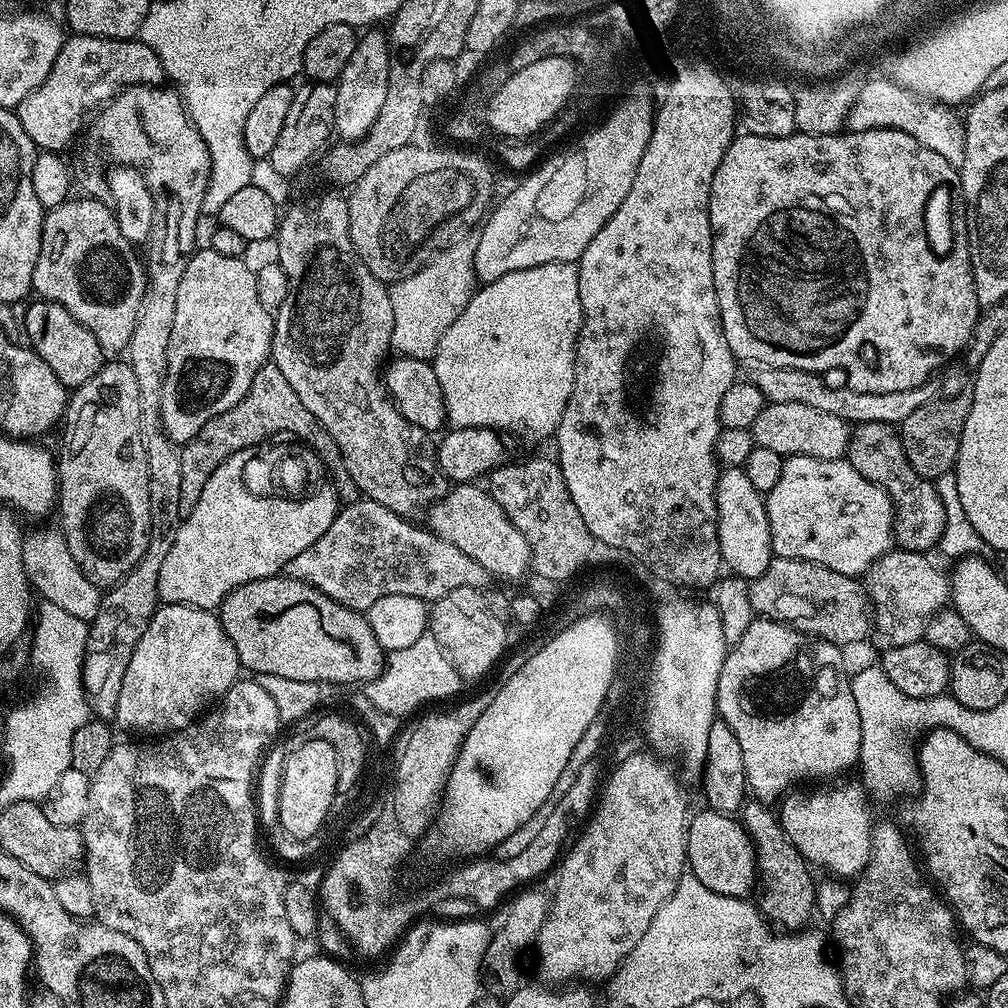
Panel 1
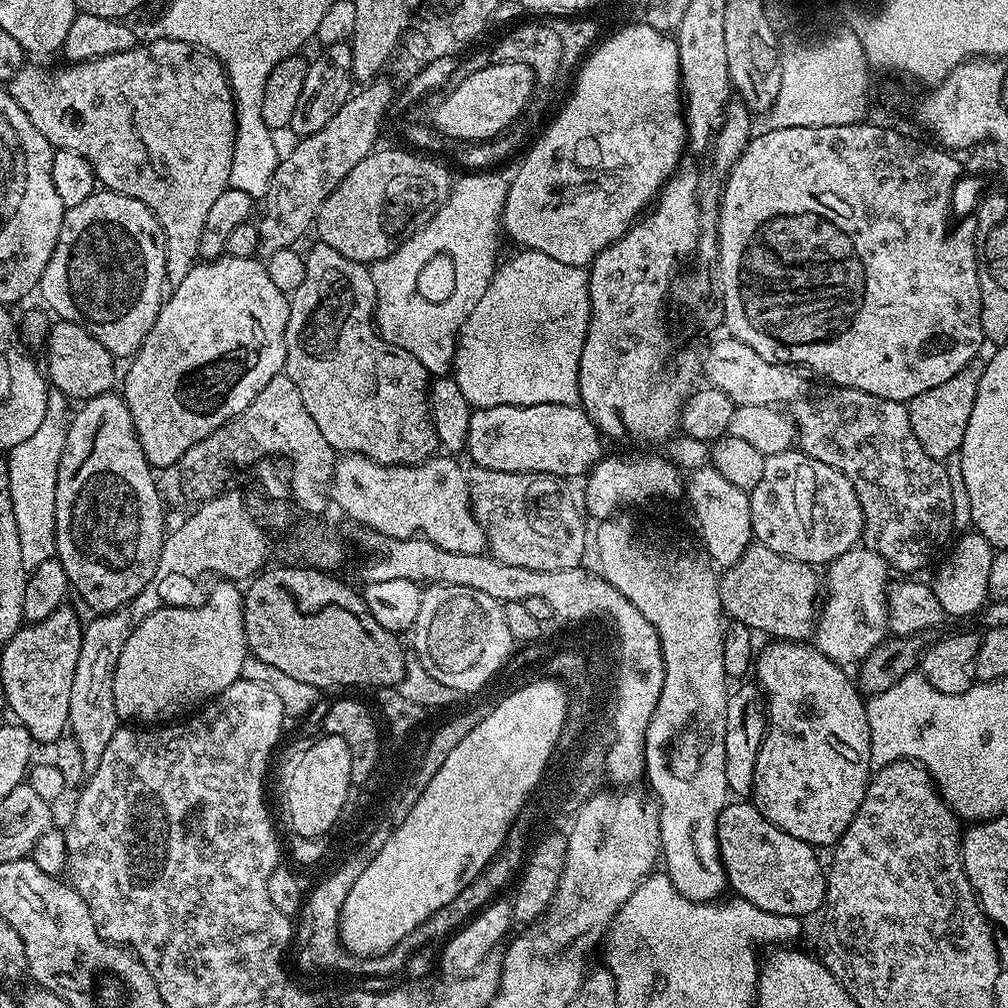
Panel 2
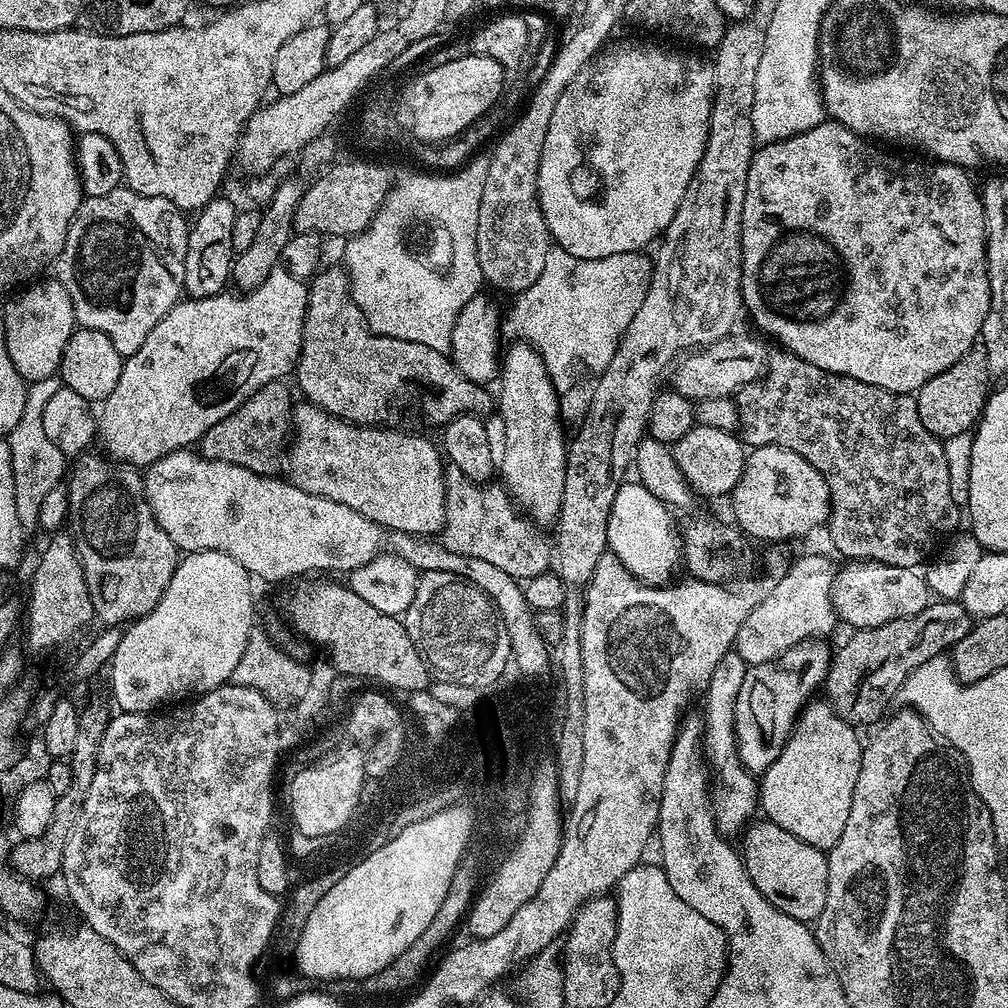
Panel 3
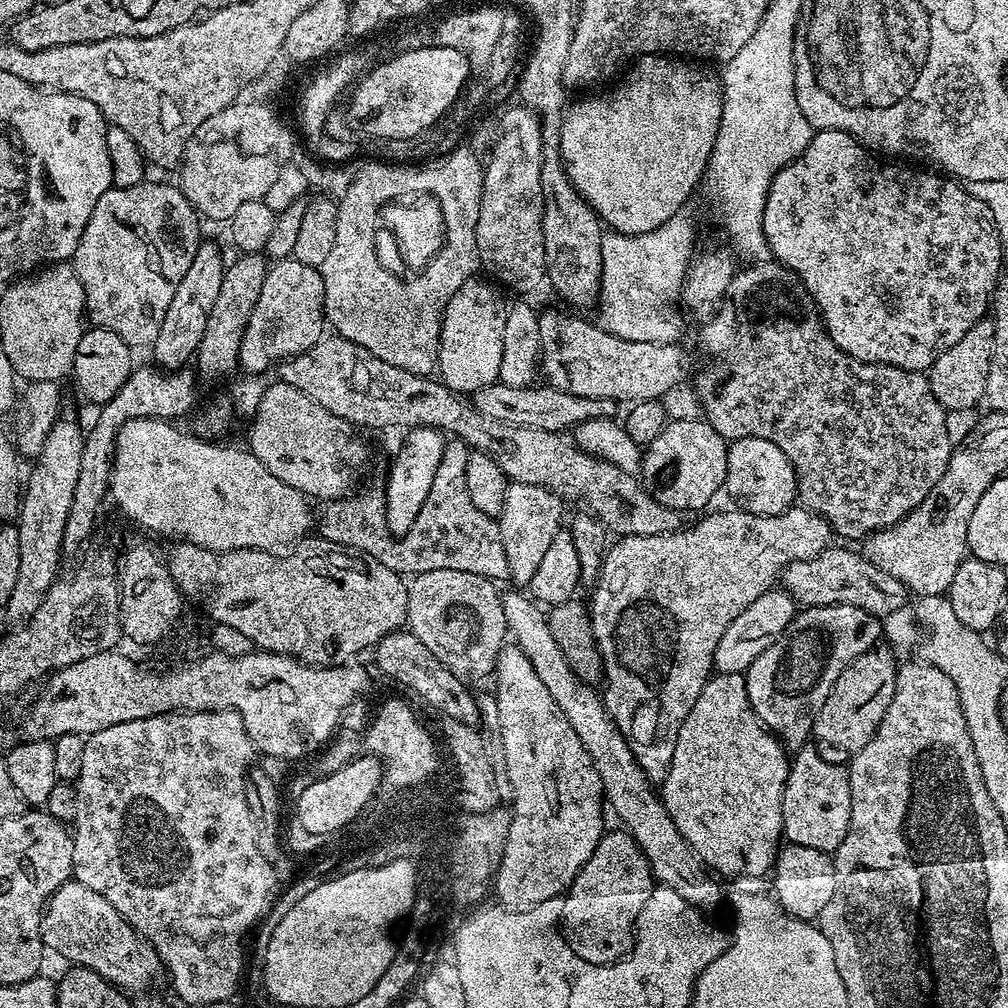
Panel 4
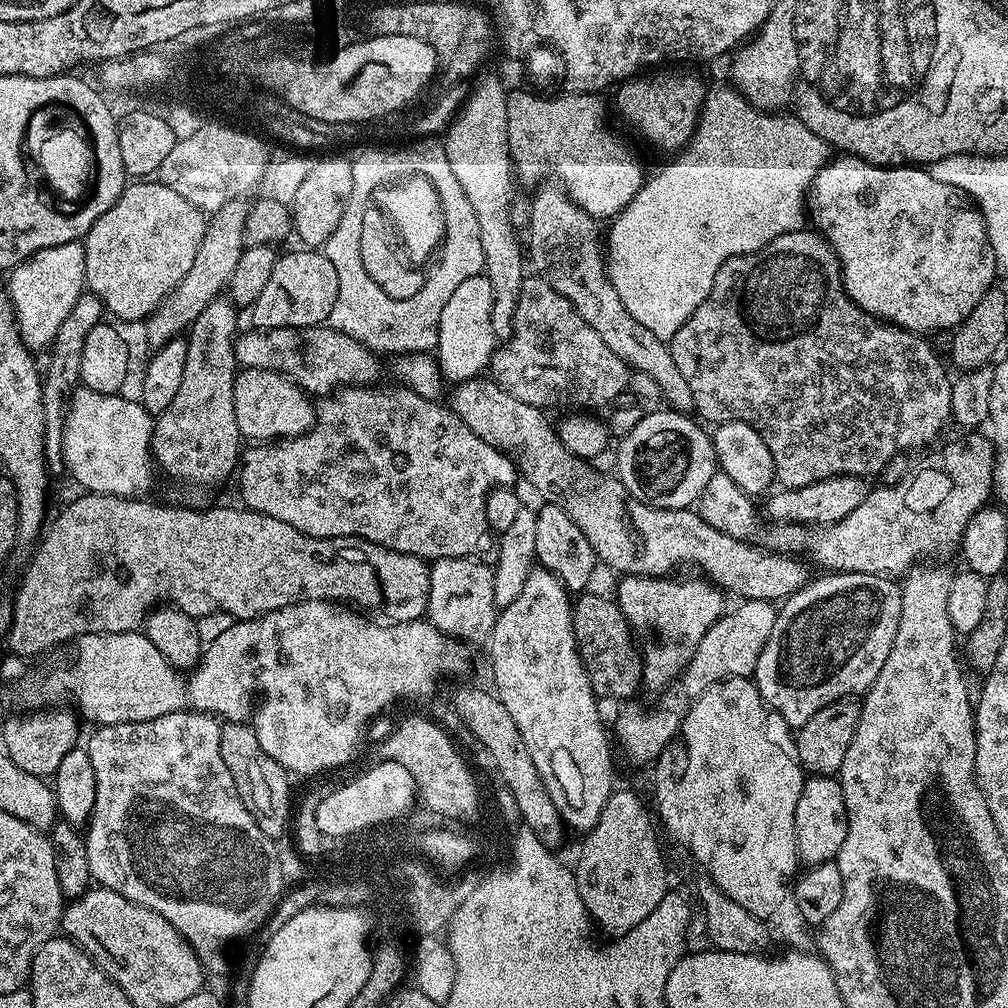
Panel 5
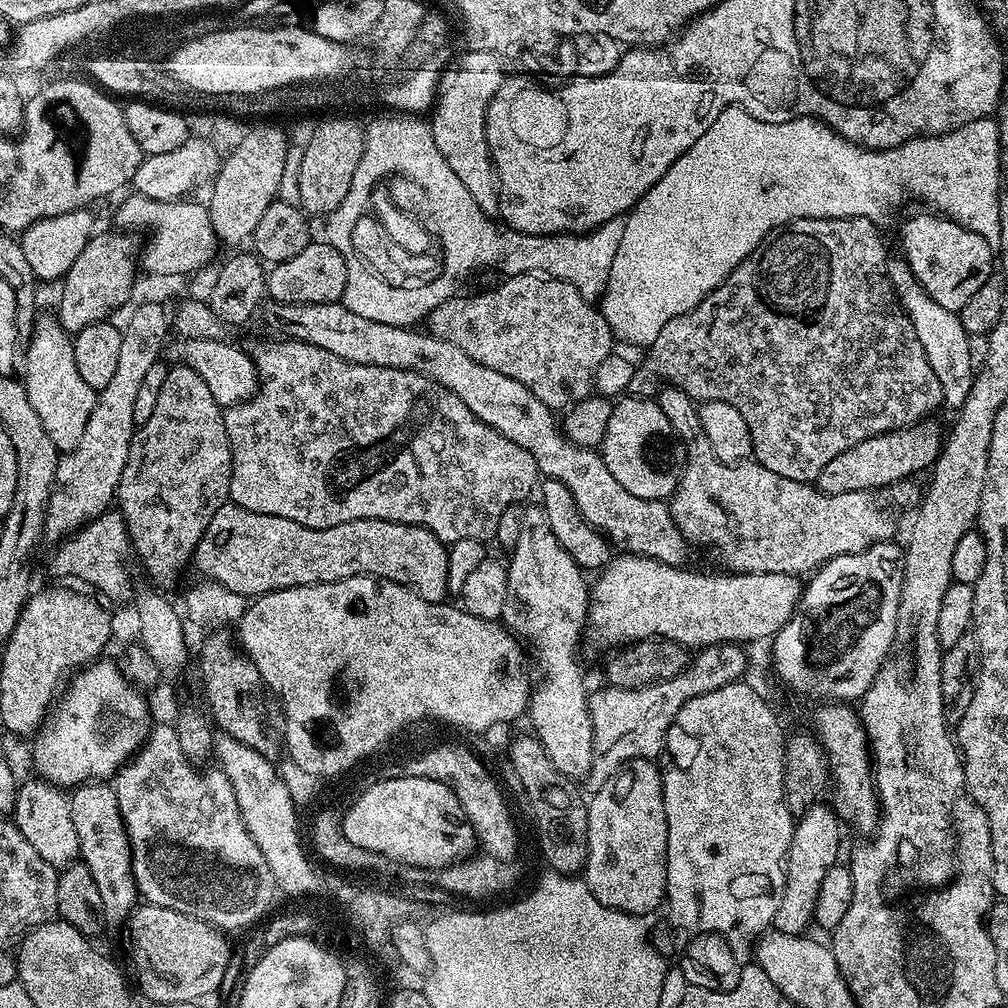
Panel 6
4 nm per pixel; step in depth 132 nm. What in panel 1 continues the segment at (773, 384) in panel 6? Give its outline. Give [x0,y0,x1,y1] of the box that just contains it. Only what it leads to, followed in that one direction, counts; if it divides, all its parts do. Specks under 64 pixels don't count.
[846,422,946,553]

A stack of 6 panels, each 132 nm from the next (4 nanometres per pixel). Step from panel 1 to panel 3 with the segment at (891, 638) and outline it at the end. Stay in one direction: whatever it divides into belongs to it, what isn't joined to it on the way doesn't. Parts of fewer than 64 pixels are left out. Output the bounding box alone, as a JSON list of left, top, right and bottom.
[734,556,838,666]

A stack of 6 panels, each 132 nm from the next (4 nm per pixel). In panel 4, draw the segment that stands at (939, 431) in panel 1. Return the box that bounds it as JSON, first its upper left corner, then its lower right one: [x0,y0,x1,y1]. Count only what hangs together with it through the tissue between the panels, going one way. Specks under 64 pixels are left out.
[926,318,994,411]

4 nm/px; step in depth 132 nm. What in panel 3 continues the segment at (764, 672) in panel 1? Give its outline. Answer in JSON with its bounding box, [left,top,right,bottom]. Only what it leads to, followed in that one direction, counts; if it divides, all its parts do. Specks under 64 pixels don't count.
[759,699,862,850]

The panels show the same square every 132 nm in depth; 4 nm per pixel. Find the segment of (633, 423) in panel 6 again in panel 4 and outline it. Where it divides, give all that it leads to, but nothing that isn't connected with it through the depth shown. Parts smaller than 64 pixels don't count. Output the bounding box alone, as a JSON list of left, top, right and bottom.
[639,420,728,510]

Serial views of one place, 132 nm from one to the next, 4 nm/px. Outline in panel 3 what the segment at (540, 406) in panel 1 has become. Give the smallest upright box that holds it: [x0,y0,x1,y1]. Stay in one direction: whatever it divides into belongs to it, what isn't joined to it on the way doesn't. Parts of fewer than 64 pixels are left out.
[502,246,652,393]

